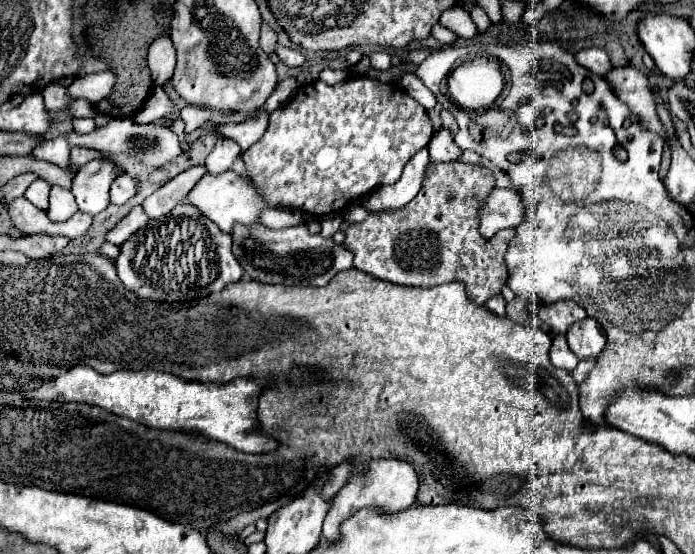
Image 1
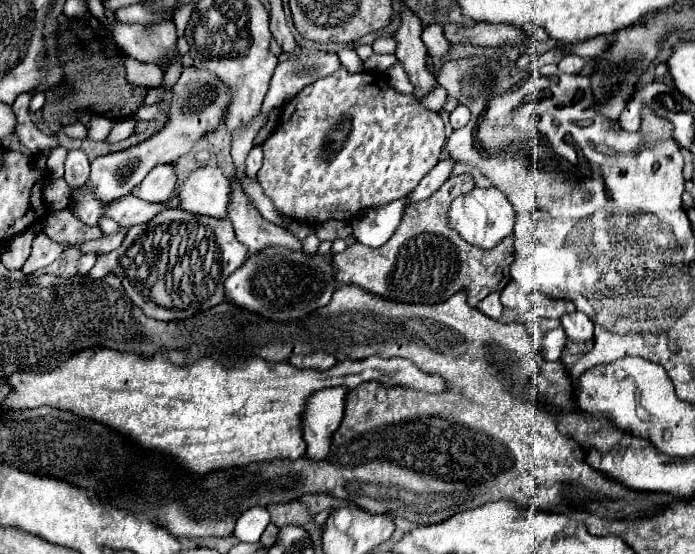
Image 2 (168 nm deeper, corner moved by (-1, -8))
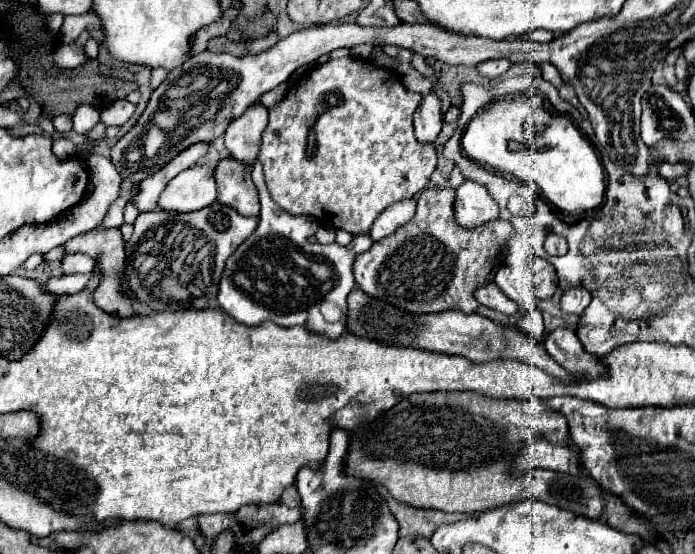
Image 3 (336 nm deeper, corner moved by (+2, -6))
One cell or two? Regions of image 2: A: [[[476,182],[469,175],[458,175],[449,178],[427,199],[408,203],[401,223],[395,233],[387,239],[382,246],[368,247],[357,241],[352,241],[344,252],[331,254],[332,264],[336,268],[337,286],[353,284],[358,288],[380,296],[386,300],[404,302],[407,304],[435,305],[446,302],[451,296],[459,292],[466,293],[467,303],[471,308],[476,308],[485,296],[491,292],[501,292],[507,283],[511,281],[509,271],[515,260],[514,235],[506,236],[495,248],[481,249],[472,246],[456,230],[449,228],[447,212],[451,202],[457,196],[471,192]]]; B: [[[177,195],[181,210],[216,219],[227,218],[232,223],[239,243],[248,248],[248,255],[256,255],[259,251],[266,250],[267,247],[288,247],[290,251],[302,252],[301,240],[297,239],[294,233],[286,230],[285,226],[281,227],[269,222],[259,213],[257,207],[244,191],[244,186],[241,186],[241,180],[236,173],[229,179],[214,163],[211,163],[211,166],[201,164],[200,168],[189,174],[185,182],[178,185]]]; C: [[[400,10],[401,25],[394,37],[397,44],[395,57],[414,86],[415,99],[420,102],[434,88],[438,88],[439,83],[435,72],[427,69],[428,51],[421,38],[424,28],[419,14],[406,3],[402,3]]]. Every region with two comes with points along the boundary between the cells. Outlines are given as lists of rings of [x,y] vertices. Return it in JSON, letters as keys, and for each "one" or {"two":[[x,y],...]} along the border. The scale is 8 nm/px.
{"A":"one","B":{"two":[[230,179],[230,194],[226,208],[226,217]]},"C":"one"}

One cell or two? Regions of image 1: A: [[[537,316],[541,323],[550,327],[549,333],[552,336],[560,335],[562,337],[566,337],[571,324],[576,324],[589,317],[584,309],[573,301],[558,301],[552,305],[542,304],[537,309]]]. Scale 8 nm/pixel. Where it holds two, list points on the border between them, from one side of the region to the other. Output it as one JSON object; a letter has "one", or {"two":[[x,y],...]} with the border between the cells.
{"A":"one"}

